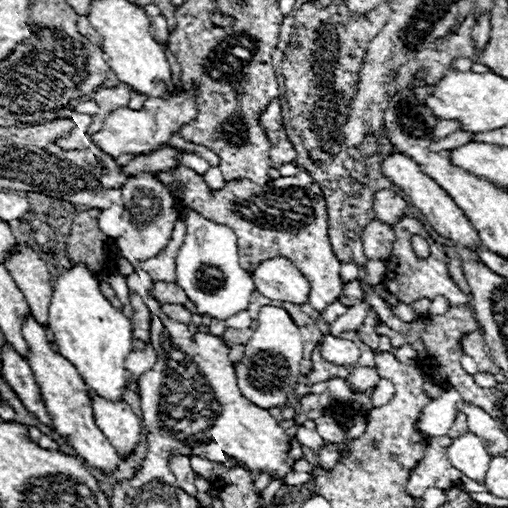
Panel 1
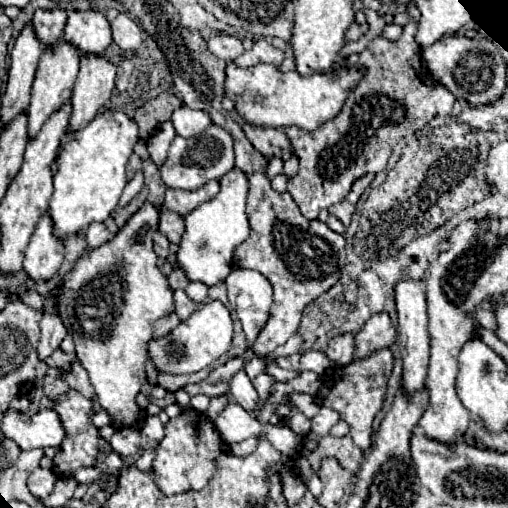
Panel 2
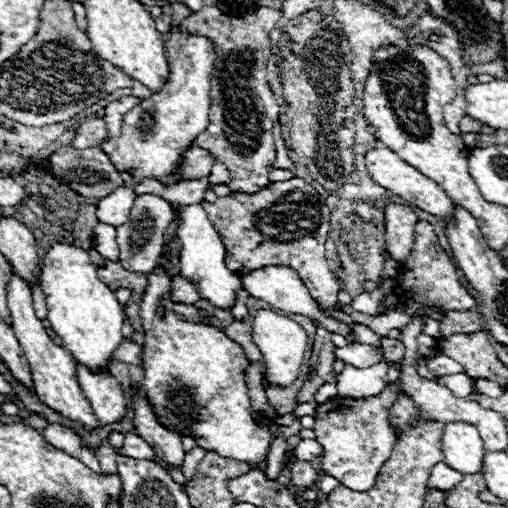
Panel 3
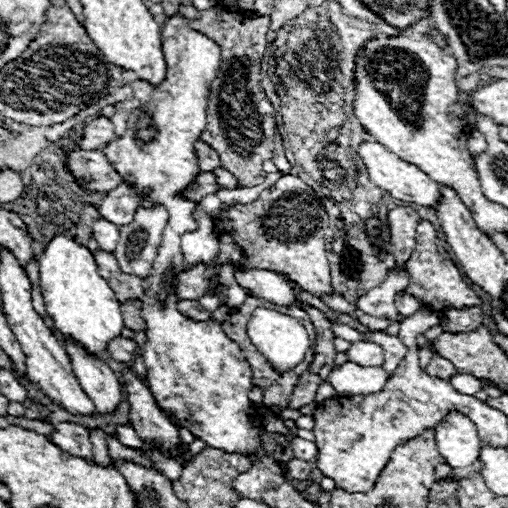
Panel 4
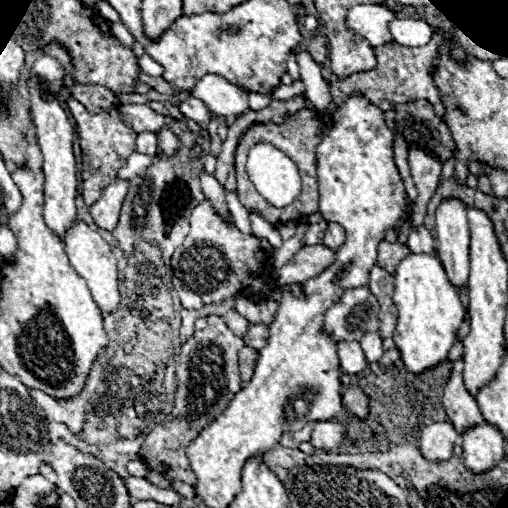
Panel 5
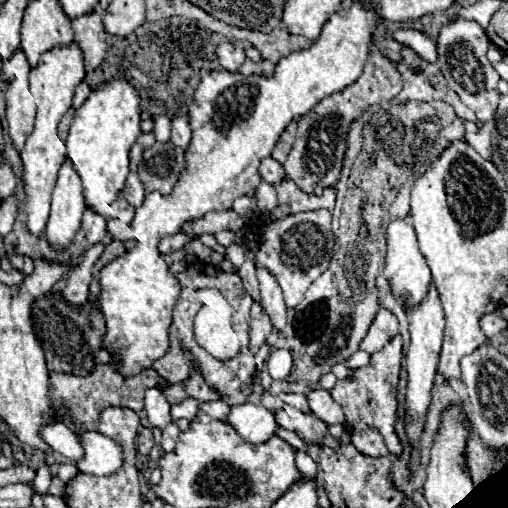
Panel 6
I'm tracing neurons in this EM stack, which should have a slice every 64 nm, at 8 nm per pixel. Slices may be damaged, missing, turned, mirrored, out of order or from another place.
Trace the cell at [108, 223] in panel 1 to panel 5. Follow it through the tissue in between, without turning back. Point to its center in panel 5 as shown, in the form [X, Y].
[353, 362]

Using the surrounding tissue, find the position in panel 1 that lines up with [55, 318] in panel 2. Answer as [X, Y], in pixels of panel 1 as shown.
[168, 450]

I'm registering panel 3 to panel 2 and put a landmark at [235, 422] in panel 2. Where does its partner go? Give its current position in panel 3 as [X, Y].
[363, 383]

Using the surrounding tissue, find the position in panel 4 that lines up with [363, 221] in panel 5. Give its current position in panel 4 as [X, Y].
[174, 335]

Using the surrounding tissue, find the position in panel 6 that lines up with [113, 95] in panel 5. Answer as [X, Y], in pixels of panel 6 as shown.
[346, 437]

